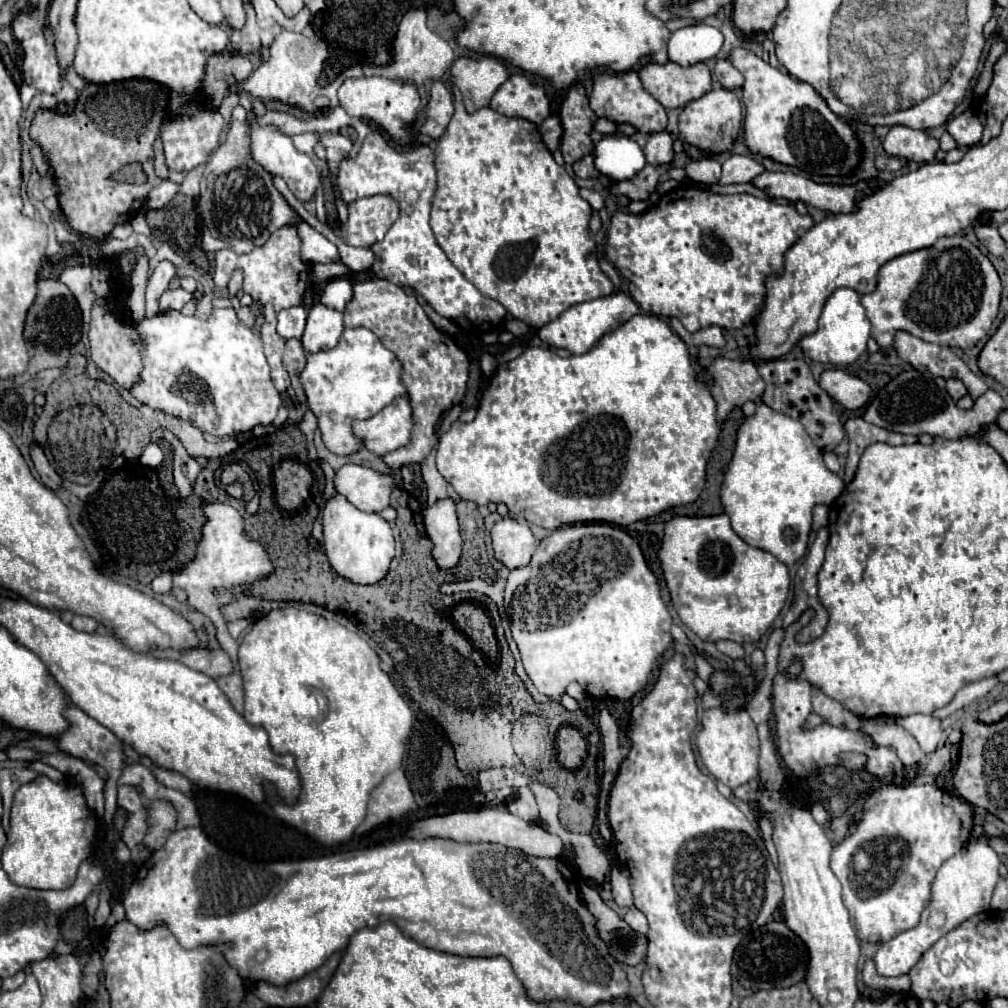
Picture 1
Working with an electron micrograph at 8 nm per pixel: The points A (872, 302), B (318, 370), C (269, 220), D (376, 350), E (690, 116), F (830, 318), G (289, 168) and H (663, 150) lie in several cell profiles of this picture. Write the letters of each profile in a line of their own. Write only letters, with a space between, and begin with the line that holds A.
A
B D
C
E
F
G
H

